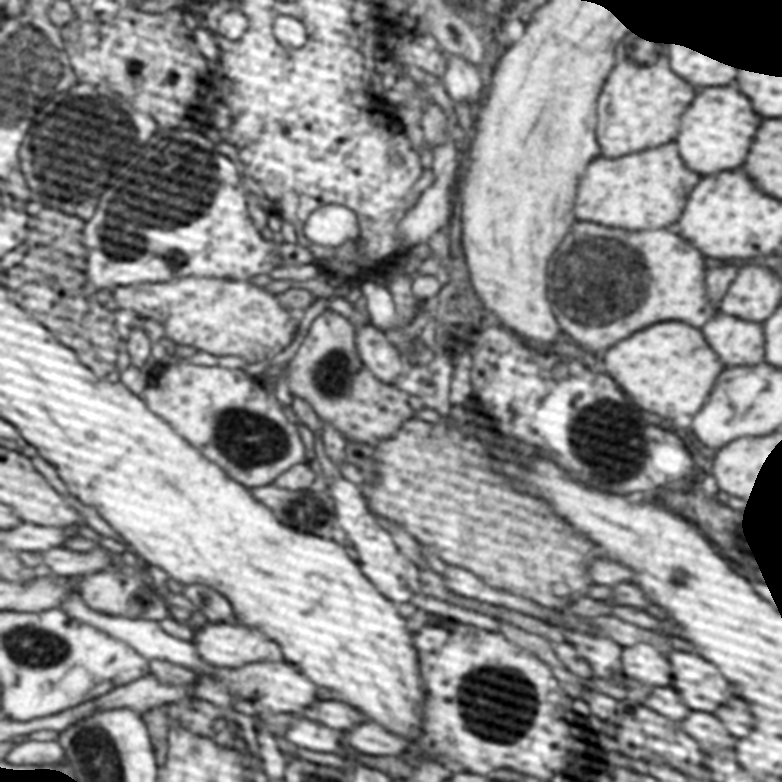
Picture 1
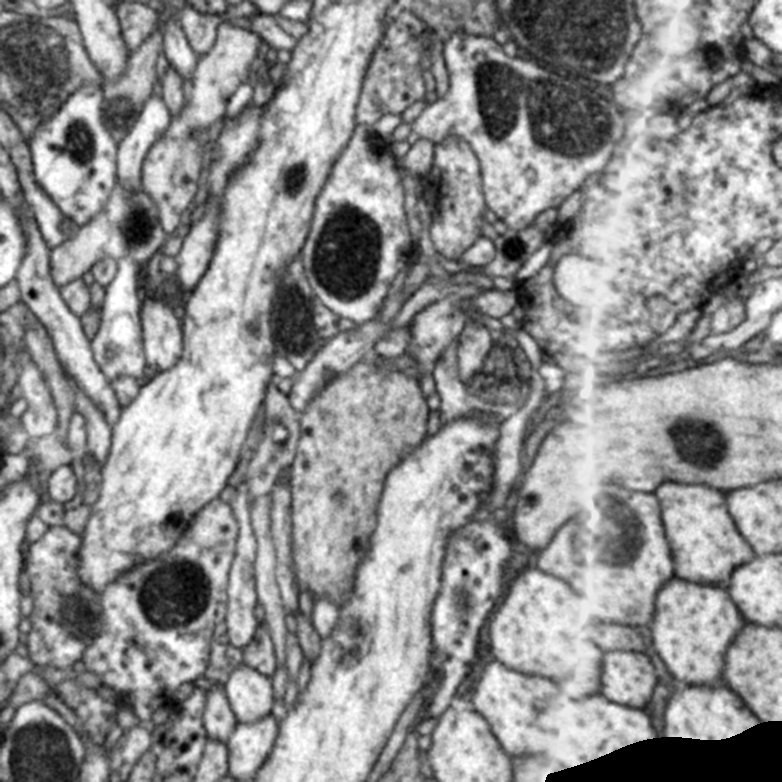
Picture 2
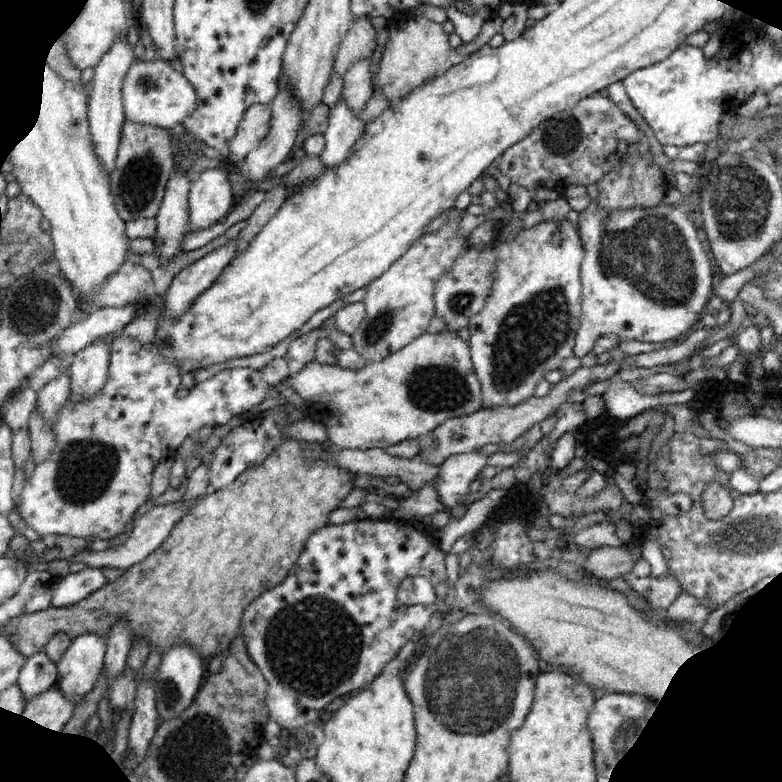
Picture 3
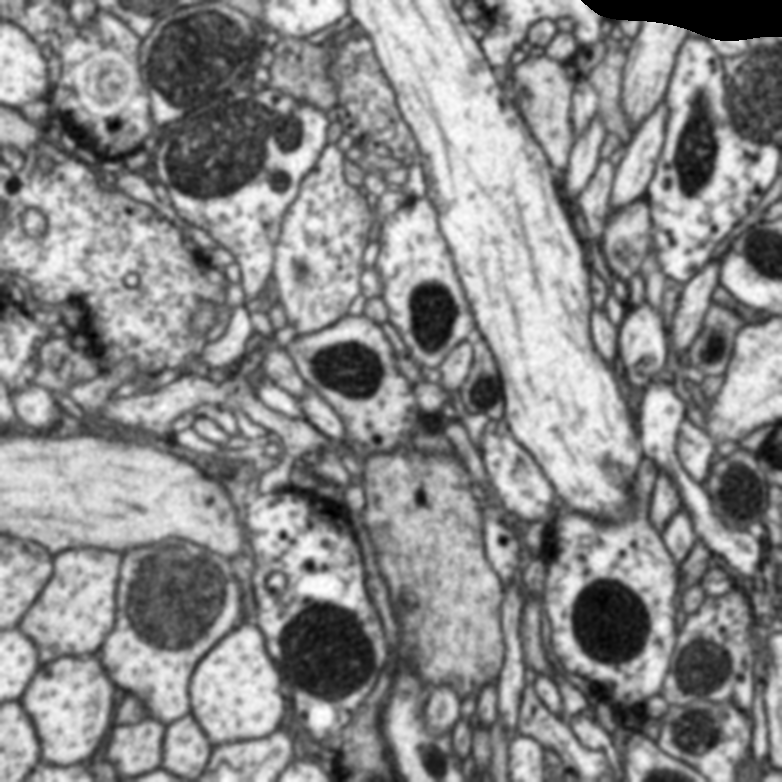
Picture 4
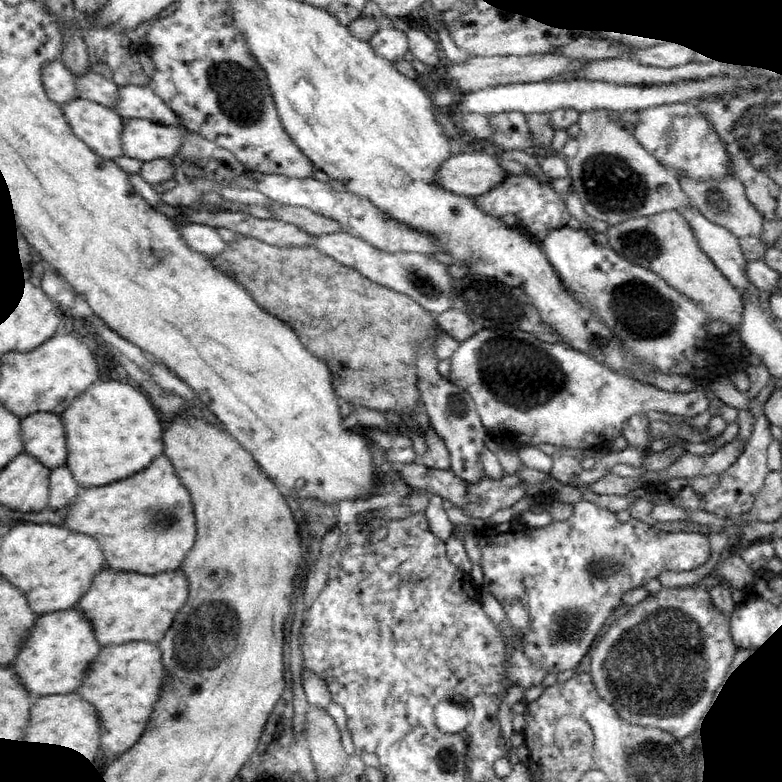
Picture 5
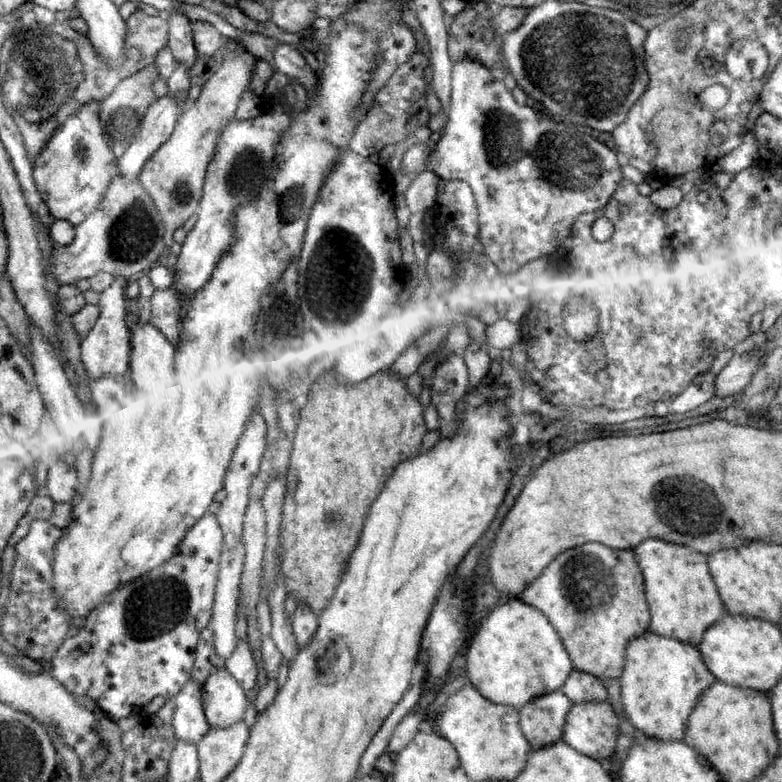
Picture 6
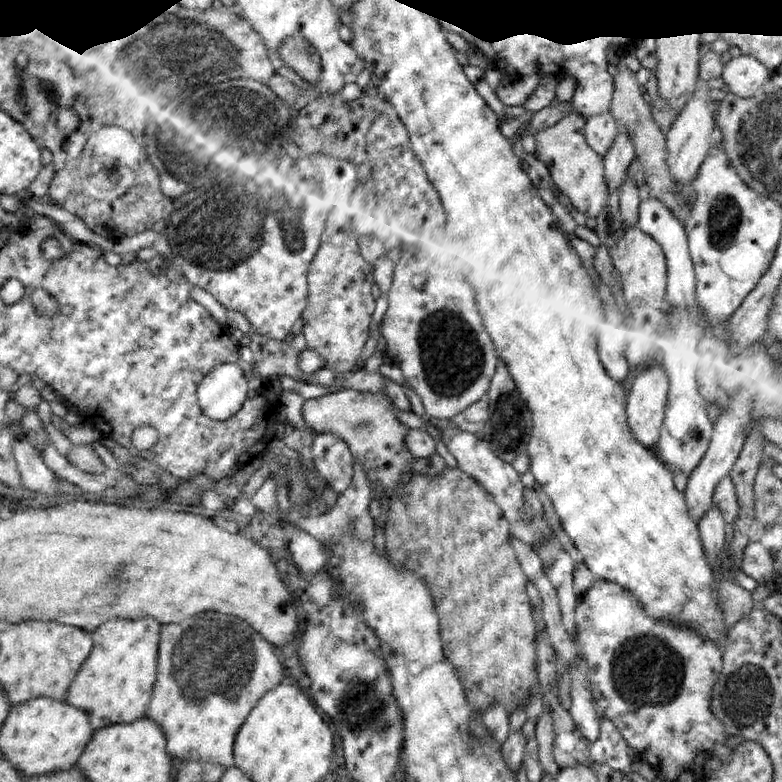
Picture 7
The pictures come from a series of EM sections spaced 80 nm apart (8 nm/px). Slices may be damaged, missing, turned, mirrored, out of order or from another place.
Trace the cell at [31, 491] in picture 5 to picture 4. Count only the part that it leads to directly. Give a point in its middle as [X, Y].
[134, 749]

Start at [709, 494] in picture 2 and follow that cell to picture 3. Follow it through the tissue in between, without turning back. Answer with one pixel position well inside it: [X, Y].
[551, 760]

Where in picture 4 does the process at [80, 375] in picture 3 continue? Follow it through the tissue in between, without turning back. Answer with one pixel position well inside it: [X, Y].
[664, 502]

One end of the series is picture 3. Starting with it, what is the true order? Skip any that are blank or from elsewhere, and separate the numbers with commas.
3, 4, 1, 7, 2, 6, 5

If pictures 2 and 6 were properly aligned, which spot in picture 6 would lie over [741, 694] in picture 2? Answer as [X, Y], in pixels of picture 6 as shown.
[712, 760]

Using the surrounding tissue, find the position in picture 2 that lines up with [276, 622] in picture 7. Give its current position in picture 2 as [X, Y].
[543, 515]

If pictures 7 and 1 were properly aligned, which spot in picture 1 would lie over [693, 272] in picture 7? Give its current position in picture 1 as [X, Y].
[100, 638]

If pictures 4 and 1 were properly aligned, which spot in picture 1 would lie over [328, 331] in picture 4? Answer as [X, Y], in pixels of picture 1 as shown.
[304, 344]

